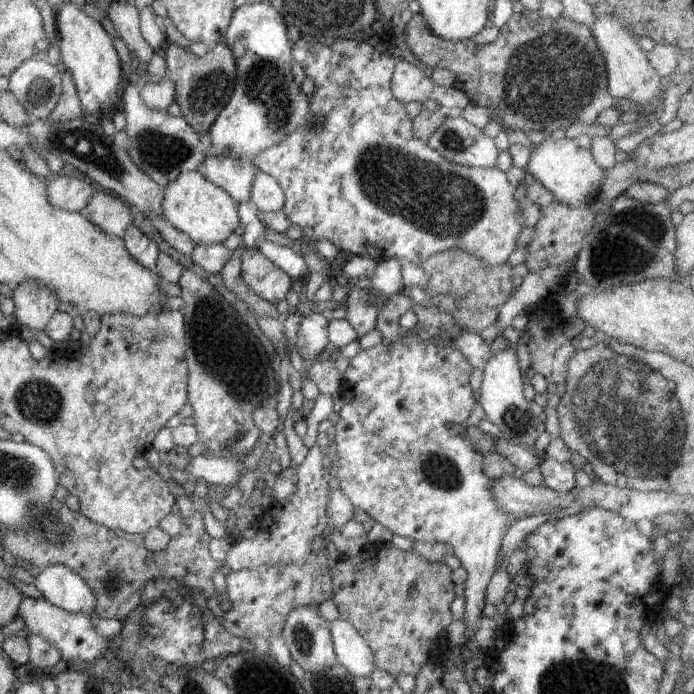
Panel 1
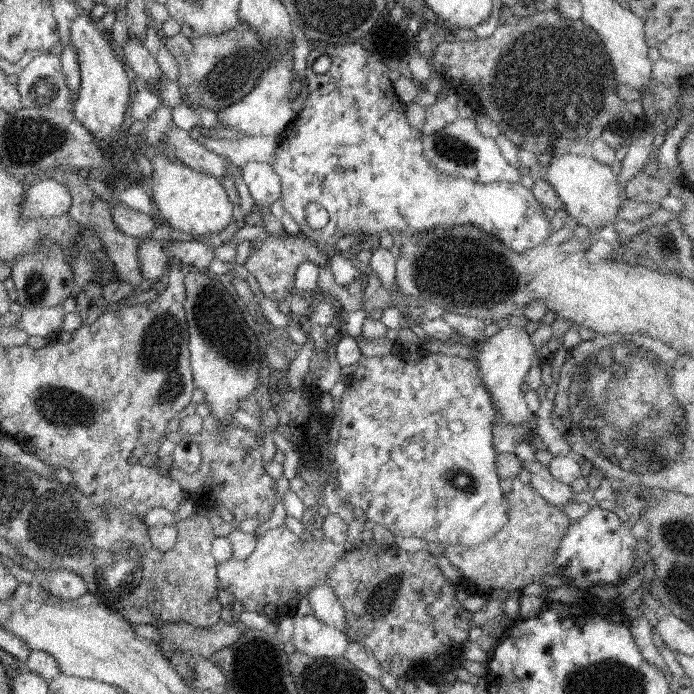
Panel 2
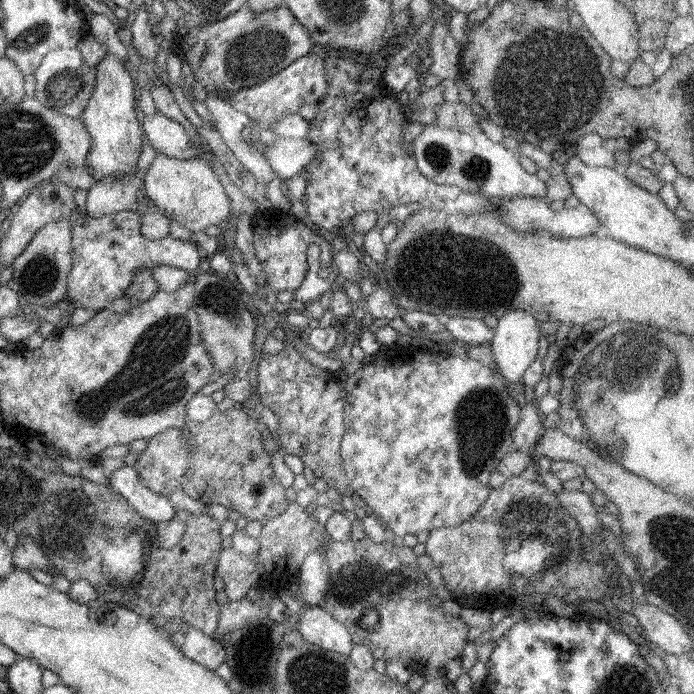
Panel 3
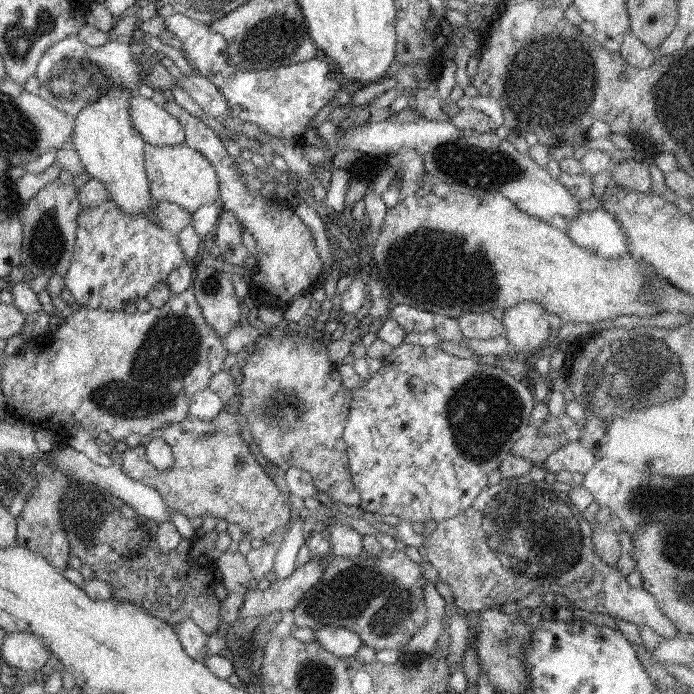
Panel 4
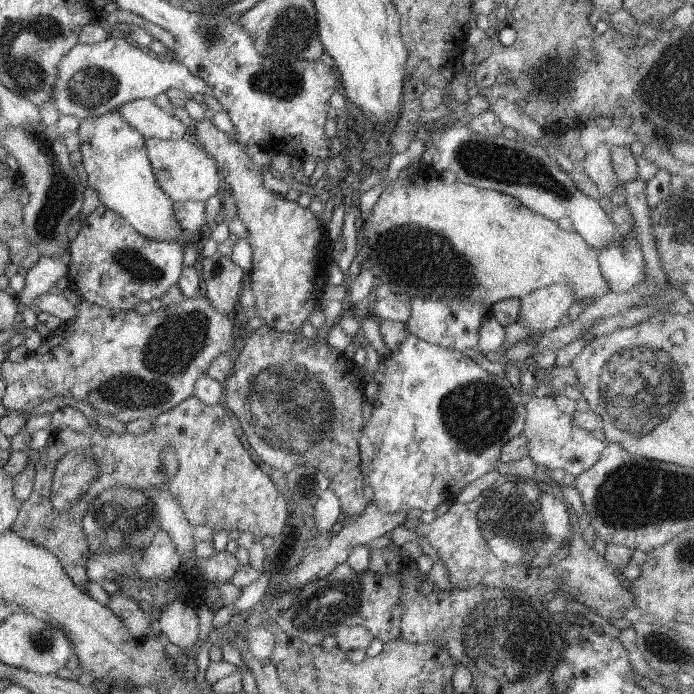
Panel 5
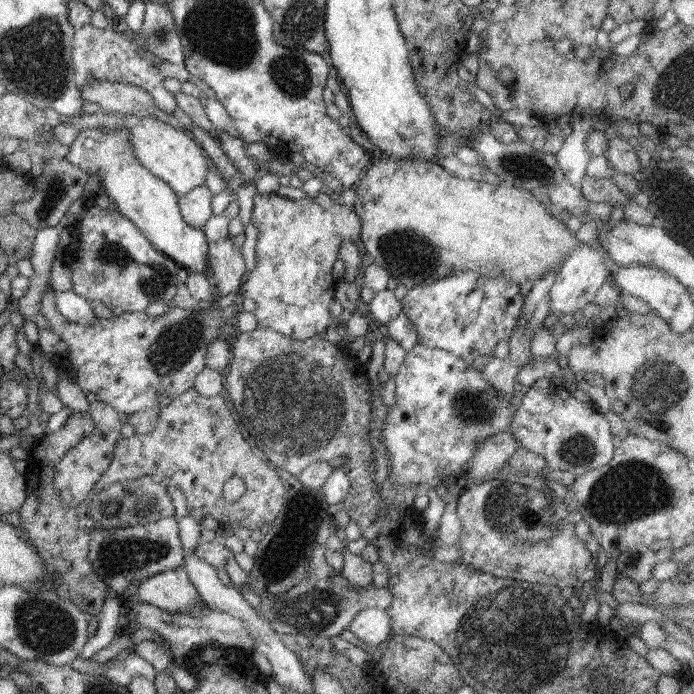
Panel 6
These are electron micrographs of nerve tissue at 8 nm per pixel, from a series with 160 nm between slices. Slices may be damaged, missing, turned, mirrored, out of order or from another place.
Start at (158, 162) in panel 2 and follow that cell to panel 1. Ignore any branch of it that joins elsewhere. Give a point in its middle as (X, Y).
(207, 214)

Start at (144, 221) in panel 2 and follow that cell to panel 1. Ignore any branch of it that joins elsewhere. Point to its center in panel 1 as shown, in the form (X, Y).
(105, 210)

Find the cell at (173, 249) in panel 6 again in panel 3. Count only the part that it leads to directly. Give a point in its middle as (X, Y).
(116, 136)

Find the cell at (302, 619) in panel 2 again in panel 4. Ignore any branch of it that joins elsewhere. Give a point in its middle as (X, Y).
(342, 643)

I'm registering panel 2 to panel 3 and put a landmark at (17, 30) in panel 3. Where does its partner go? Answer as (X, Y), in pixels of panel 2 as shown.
(8, 27)

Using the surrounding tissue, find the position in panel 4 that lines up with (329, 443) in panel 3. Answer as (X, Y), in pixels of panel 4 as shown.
(328, 453)

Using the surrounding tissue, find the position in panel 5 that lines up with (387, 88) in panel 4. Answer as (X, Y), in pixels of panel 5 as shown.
(388, 91)

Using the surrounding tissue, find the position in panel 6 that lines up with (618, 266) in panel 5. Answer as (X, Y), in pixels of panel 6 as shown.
(622, 265)

